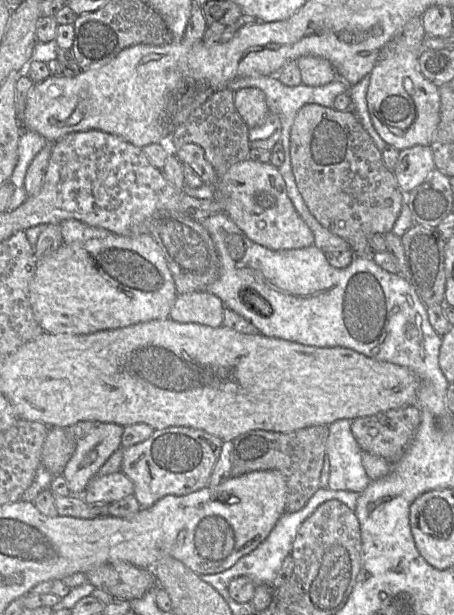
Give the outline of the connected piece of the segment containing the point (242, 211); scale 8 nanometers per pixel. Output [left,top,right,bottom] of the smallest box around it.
[214,159,314,250]

